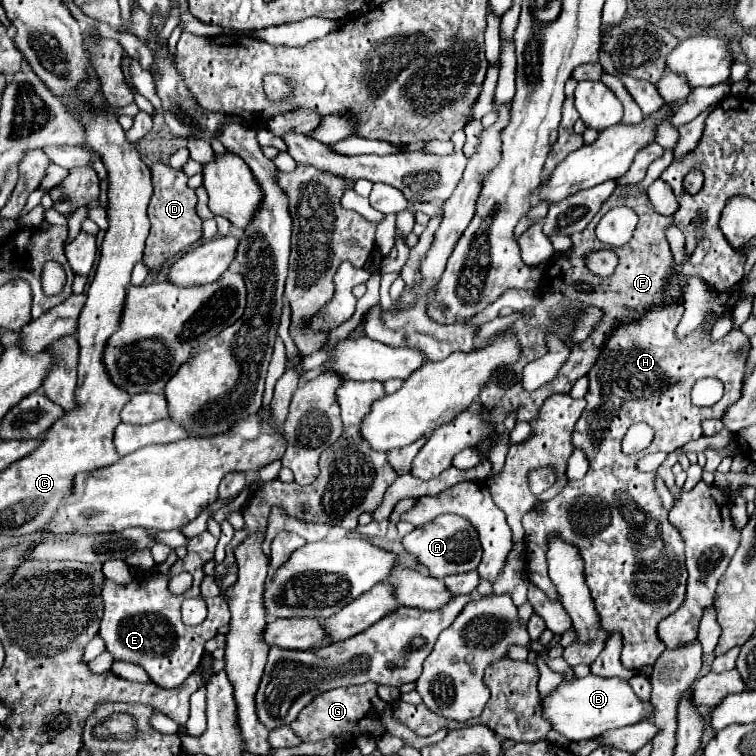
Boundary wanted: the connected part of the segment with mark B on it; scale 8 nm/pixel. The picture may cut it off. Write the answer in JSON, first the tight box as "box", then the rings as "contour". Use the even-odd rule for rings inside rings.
{"box":[541,675,655,741],"contour":[[[587,675],[571,683],[561,683],[547,699],[541,701],[541,707],[553,729],[563,733],[569,741],[595,739],[607,731],[645,721],[653,717],[655,711],[649,701],[641,701],[635,695],[633,687],[625,679],[607,679],[597,675]]]}

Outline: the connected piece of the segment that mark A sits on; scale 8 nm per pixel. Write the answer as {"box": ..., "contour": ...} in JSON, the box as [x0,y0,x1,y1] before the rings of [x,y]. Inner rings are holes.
{"box":[403,515,481,579],"contour":[[[441,515],[427,523],[425,529],[413,529],[409,535],[403,537],[403,545],[437,579],[443,579],[453,573],[467,573],[471,569],[477,569],[477,565],[481,563],[479,535],[475,535],[475,527],[471,527],[471,523],[467,523],[467,519],[459,515]]]}

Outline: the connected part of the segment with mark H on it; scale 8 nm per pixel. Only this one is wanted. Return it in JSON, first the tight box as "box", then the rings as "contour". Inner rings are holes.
{"box":[523,279,749,669],"contour":[[[675,279],[671,287],[673,299],[677,303],[671,303],[669,307],[655,309],[649,315],[645,315],[641,321],[633,325],[623,325],[615,335],[609,337],[603,353],[599,355],[595,367],[589,371],[589,391],[585,395],[587,407],[583,415],[579,417],[575,431],[573,431],[573,447],[581,449],[587,455],[589,471],[581,481],[569,481],[565,489],[555,495],[549,501],[543,501],[541,513],[531,509],[523,517],[523,529],[525,529],[525,573],[531,583],[535,583],[549,599],[557,599],[555,585],[551,583],[547,575],[547,537],[559,535],[561,539],[567,539],[567,543],[575,545],[579,549],[579,555],[585,561],[585,583],[591,591],[591,597],[595,601],[595,609],[599,613],[599,623],[607,632],[611,629],[619,629],[623,635],[623,653],[621,663],[625,669],[643,669],[647,665],[653,665],[655,659],[665,651],[665,643],[657,635],[657,625],[663,617],[677,611],[683,605],[685,599],[685,583],[687,583],[687,567],[685,567],[685,541],[677,527],[673,527],[667,519],[667,509],[661,503],[661,497],[655,491],[655,475],[653,473],[641,473],[637,469],[637,461],[657,451],[671,453],[681,447],[683,443],[691,439],[699,439],[703,435],[701,423],[705,419],[721,419],[723,411],[735,401],[735,395],[739,395],[741,377],[745,373],[745,359],[749,351],[749,341],[741,331],[727,333],[721,341],[711,343],[709,335],[701,335],[701,327],[693,331],[683,341],[677,341],[673,331],[683,315],[683,295],[681,295],[681,281]],[[743,349],[743,355],[737,355],[737,351]],[[701,377],[715,377],[721,379],[725,385],[725,395],[719,403],[713,407],[697,407],[691,403],[691,387]],[[633,423],[647,423],[653,427],[655,437],[646,449],[626,455],[621,451],[621,441],[627,433],[627,429]],[[639,525],[659,525],[659,535],[649,539],[643,533],[637,535],[633,527]]]}

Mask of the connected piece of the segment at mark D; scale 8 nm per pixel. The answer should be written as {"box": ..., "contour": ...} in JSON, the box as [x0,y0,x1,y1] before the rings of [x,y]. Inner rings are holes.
{"box":[143,163,203,275],"contour":[[[157,163],[151,167],[153,175],[153,199],[149,203],[149,219],[151,219],[151,233],[145,243],[143,263],[149,269],[149,275],[161,273],[165,261],[173,259],[179,253],[185,253],[193,243],[201,241],[203,237],[203,221],[199,219],[195,205],[197,193],[187,187],[187,175],[181,169],[173,169],[165,163]]]}

